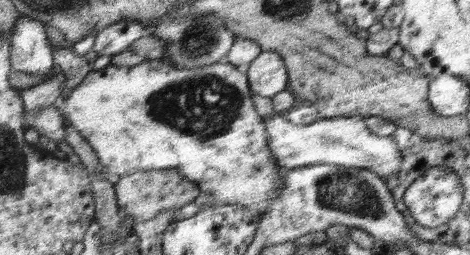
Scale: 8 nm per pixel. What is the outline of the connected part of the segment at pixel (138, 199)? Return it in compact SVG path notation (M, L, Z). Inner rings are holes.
M172 167L171 169L137 171L134 174L122 176L114 186L119 213L131 215L135 219L135 224L148 221L161 211L179 209L192 202L200 193L199 187L193 181L183 179L179 171Z

